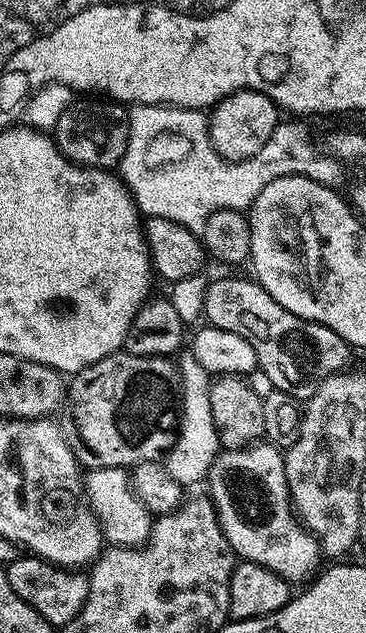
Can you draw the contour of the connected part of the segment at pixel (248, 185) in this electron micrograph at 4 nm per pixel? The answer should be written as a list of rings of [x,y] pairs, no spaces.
[[[134,105],[129,109],[129,138],[127,151],[119,166],[119,176],[133,195],[133,202],[146,218],[158,216],[174,220],[189,228],[196,235],[205,229],[207,219],[215,211],[224,209],[248,210],[255,203],[259,191],[280,177],[306,177],[320,185],[340,186],[347,173],[346,166],[327,155],[320,144],[309,138],[309,129],[304,120],[278,120],[275,131],[267,143],[251,159],[228,161],[215,151],[209,134],[209,118],[199,109],[180,109],[177,105]]]

